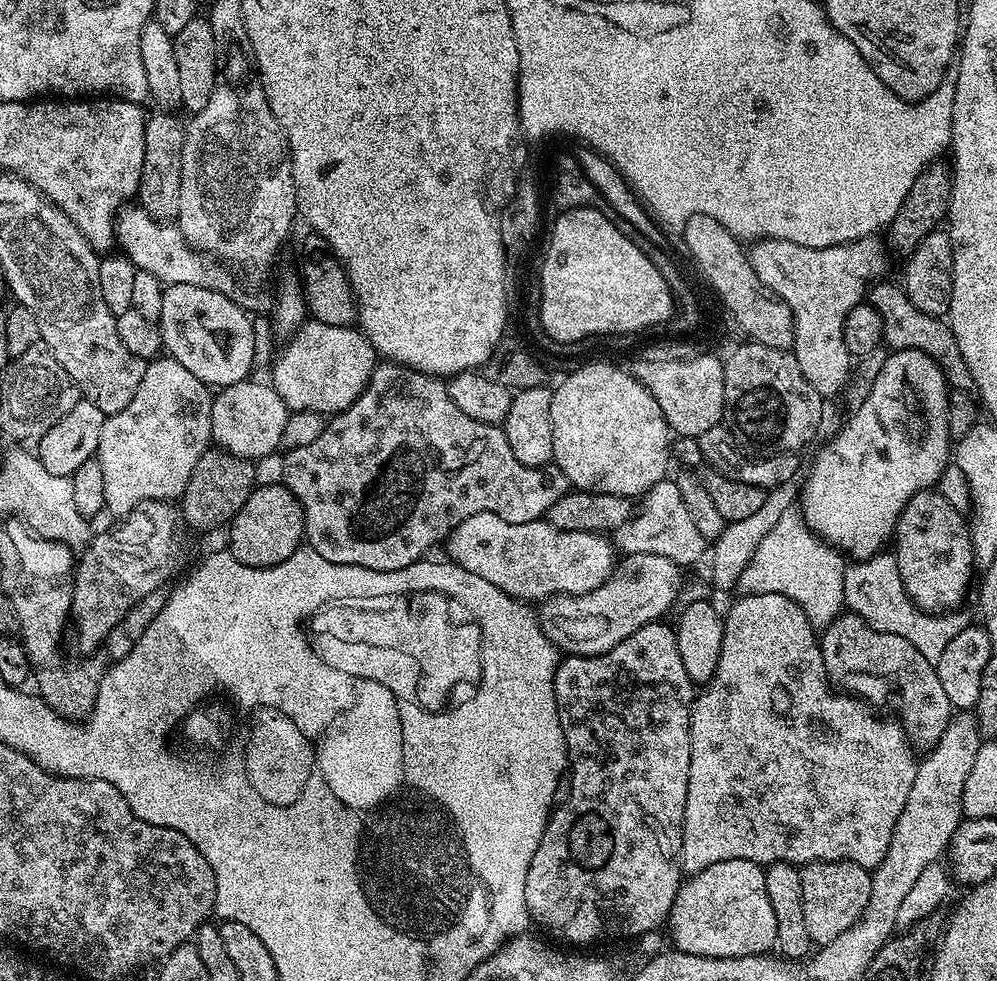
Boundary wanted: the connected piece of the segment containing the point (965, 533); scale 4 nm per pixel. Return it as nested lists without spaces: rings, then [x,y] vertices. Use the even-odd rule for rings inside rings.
[[[938,490],[914,494],[902,510],[894,533],[898,574],[908,599],[921,612],[950,612],[961,607],[972,584],[972,533],[965,513],[954,510]]]

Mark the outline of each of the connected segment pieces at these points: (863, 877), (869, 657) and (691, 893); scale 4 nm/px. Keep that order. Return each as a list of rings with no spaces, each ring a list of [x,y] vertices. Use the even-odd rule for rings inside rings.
[[[849,860],[839,862],[817,862],[800,868],[802,878],[802,914],[806,914],[806,930],[810,930],[813,945],[823,946],[834,942],[838,934],[846,934],[850,926],[860,919],[866,902],[870,902],[872,872],[851,864]]]
[[[847,610],[836,616],[819,637],[826,674],[839,691],[863,698],[877,709],[893,708],[917,749],[930,750],[936,745],[951,722],[954,709],[950,698],[946,698],[946,690],[942,690],[942,682],[938,682],[933,661],[922,658],[906,638],[874,630],[863,618]]]
[[[727,860],[691,873],[676,892],[666,932],[676,943],[675,951],[686,954],[738,958],[771,953],[776,948],[778,921],[766,894],[764,868],[749,860]]]

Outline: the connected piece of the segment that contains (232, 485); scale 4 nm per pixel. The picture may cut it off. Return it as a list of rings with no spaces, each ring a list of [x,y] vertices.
[[[209,450],[205,452],[204,457],[198,462],[198,466],[194,466],[194,474],[190,474],[190,482],[186,482],[186,490],[178,500],[178,511],[185,525],[193,533],[196,533],[212,532],[215,528],[221,527],[220,529],[223,529],[231,524],[234,517],[238,514],[238,510],[242,510],[246,498],[250,498],[250,494],[258,487],[256,468],[257,465],[253,461],[246,458],[238,458],[234,454],[223,450]]]

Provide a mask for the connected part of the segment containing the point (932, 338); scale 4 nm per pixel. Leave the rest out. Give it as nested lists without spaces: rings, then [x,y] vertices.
[[[873,283],[866,296],[867,303],[872,304],[874,310],[878,310],[878,314],[882,314],[884,344],[887,347],[890,346],[889,349],[892,350],[901,348],[922,350],[927,356],[939,362],[940,367],[944,369],[944,375],[948,378],[949,385],[955,391],[975,393],[976,383],[962,358],[962,350],[958,350],[958,342],[954,338],[951,327],[941,317],[931,316],[918,310],[899,283],[888,283]]]

